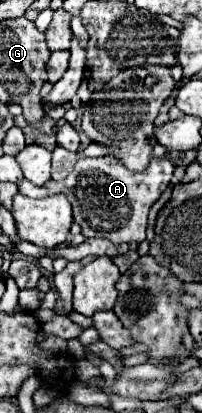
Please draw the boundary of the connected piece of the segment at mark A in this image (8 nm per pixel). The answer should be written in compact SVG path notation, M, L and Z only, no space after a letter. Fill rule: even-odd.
M113 155L95 157L95 159L79 159L75 169L63 181L49 181L43 187L29 183L27 179L19 183L19 191L27 197L47 197L51 193L65 193L71 207L75 223L81 225L81 233L85 237L105 237L113 243L141 243L147 231L147 213L151 205L161 197L161 193L169 187L173 171L173 159L153 157L149 167L141 173L131 173L125 169L121 161Z

